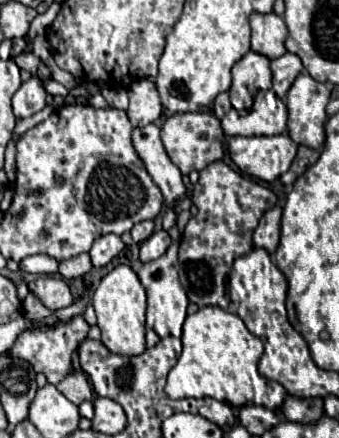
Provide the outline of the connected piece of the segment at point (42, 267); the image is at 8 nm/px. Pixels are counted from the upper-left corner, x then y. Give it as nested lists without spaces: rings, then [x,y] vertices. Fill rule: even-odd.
[[[29,255],[19,263],[19,269],[33,275],[53,275],[57,273],[57,261],[47,255]]]

